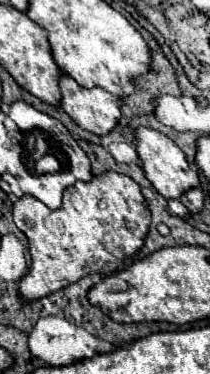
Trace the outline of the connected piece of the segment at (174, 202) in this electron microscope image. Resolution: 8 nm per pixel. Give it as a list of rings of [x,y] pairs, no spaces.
[[[170,199],[168,205],[166,205],[166,211],[170,211],[170,215],[180,217],[180,219],[186,219],[188,217],[188,209],[178,199]]]

